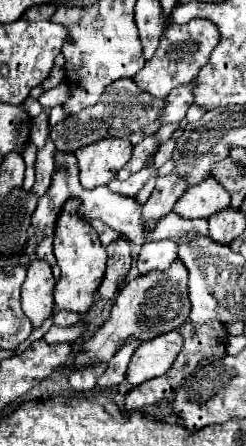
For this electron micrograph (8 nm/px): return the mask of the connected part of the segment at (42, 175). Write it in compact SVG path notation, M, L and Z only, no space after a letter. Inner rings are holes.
M47 138L45 146L37 152L37 162L35 162L35 194L43 196L49 188L51 182L51 172L53 172L53 154L55 154L55 144L51 138Z

